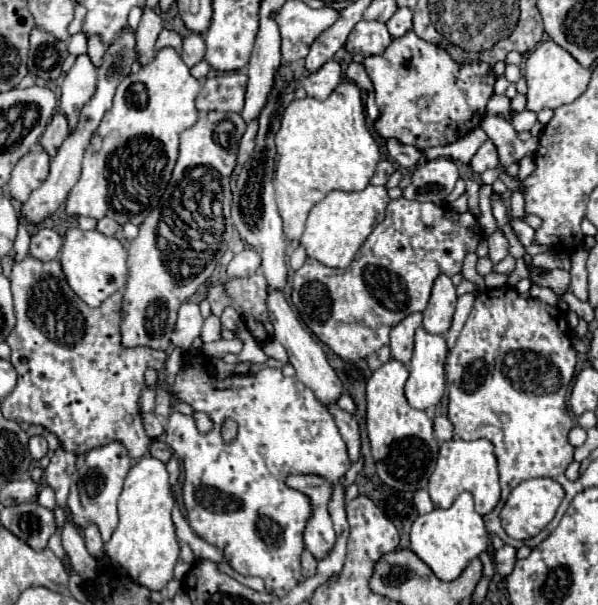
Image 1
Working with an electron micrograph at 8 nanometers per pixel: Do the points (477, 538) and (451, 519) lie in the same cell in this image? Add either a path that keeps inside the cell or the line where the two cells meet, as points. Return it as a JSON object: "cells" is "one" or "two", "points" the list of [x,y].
{"cells":"one","points":[[464,535]]}

